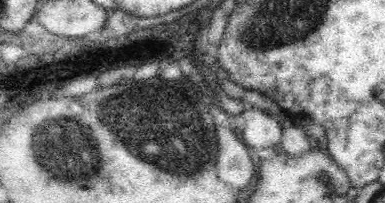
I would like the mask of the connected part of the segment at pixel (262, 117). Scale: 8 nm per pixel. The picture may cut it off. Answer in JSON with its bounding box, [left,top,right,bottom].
[241,106,283,148]

